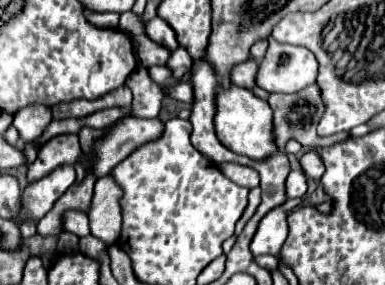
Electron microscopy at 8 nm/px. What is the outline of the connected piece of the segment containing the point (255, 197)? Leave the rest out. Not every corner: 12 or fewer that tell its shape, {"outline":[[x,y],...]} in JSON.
{"outline":[[251,188],[248,204],[237,222],[235,236],[241,234],[243,226],[255,214],[261,202],[261,188]]}

